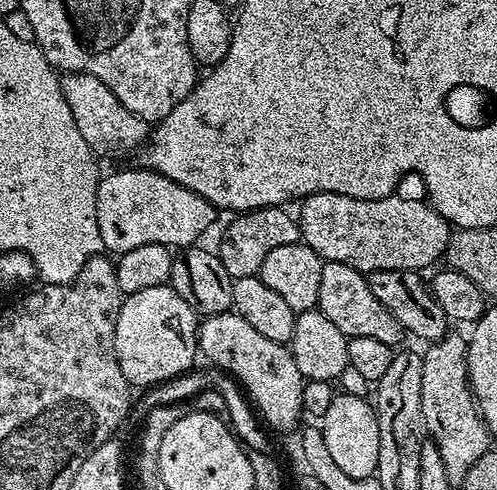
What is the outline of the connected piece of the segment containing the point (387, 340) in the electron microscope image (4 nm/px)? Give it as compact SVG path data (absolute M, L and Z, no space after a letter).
M326 262L323 265L316 309L324 316L328 316L328 320L332 320L332 324L336 324L336 328L340 328L340 332L344 332L347 339L373 336L384 344L397 347L398 341L404 338L400 320L396 320L396 316L392 316L392 312L388 312L388 308L384 308L384 304L380 304L376 296L372 296L372 288L368 288L366 274L348 264Z

